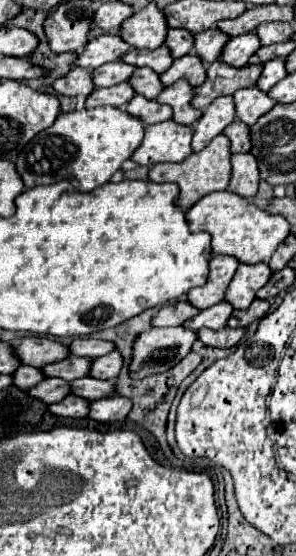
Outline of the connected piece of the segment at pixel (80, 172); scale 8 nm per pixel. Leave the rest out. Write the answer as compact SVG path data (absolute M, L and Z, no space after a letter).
M84 108L74 112L62 112L56 122L42 130L32 142L24 146L18 156L16 168L28 188L40 184L52 184L58 180L68 180L80 192L92 192L94 188L110 182L112 174L120 170L122 162L132 158L136 148L144 140L146 124L128 116L124 108Z

